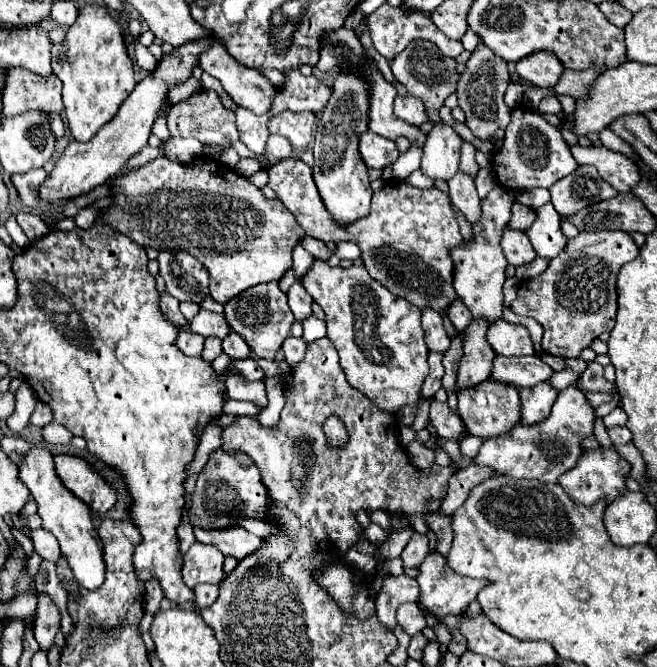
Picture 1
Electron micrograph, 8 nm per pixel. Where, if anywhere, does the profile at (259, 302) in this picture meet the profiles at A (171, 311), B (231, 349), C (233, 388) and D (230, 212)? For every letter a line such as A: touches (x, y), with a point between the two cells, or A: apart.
A: apart
B: touches (243, 340)
C: apart
D: touches (249, 287)

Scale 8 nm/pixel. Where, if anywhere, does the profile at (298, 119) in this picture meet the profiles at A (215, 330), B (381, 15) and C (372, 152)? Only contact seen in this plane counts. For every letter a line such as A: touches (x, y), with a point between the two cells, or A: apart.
A: apart
B: apart
C: apart

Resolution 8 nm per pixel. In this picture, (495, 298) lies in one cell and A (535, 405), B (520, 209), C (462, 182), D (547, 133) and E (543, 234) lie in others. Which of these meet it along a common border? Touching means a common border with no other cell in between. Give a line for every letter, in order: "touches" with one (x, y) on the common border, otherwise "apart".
A: apart
B: touches (512, 212)
C: touches (480, 213)
D: touches (507, 188)
E: apart

